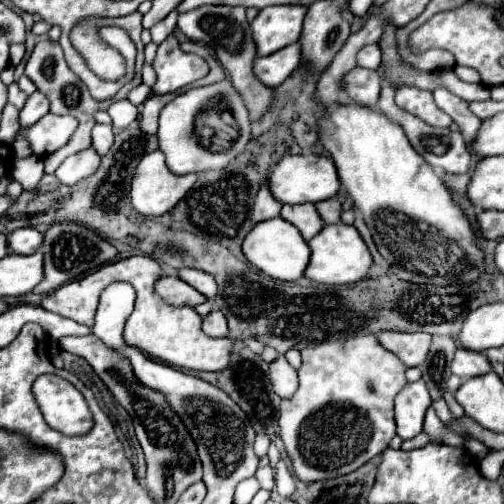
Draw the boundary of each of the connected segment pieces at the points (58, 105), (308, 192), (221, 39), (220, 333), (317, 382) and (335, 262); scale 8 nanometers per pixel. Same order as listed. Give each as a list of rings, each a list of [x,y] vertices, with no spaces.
[[[45,39],[45,41],[39,41],[39,43],[35,45],[35,49],[33,49],[33,53],[31,53],[31,57],[29,57],[27,65],[25,65],[25,75],[37,85],[37,89],[39,89],[41,93],[45,93],[45,97],[47,97],[49,103],[51,103],[51,109],[49,109],[51,113],[55,113],[55,115],[73,115],[73,117],[79,121],[79,127],[77,127],[77,131],[73,133],[73,137],[69,139],[69,143],[67,143],[65,147],[61,147],[59,151],[48,155],[47,158],[45,157],[44,172],[46,174],[54,174],[57,167],[59,167],[59,163],[65,161],[69,155],[91,147],[91,129],[93,129],[93,125],[95,125],[93,115],[95,115],[97,111],[107,109],[107,107],[111,105],[111,101],[97,101],[97,99],[93,99],[93,97],[89,95],[89,89],[85,87],[85,83],[83,83],[77,75],[73,75],[71,69],[67,67],[67,63],[65,63],[65,59],[63,59],[61,45],[59,45],[57,41]]]
[[[285,155],[283,159],[279,159],[271,167],[271,171],[267,175],[267,185],[271,189],[271,195],[279,203],[299,205],[299,203],[319,203],[319,201],[335,197],[341,183],[339,183],[339,177],[337,177],[337,171],[335,171],[331,157],[325,157],[325,155]]]
[[[203,5],[199,9],[179,15],[177,25],[185,37],[213,45],[221,65],[227,69],[227,73],[233,79],[233,85],[243,95],[247,109],[251,113],[251,121],[261,119],[271,109],[275,95],[273,95],[273,89],[263,85],[253,73],[253,59],[257,57],[257,51],[255,51],[253,35],[249,31],[249,23],[245,19],[245,9],[243,7],[227,7],[227,5]]]
[[[211,311],[207,317],[203,317],[203,331],[209,337],[227,337],[227,319],[221,311]]]
[[[355,335],[345,341],[325,341],[319,347],[301,351],[303,365],[299,367],[299,389],[293,397],[281,401],[281,439],[291,457],[293,471],[303,483],[325,481],[347,475],[365,465],[375,455],[383,453],[395,437],[393,399],[407,385],[405,365],[397,355],[383,349],[375,335]]]
[[[345,223],[325,225],[323,231],[309,241],[309,247],[311,247],[311,261],[305,271],[305,277],[317,283],[327,283],[327,285],[357,283],[367,277],[367,271],[373,265],[373,257],[363,237],[353,225],[345,225]]]

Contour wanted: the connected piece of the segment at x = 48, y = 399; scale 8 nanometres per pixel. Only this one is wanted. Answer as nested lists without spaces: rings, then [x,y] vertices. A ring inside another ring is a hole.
[[[41,375],[33,385],[33,395],[49,425],[65,435],[85,435],[93,427],[93,415],[83,395],[57,375]]]

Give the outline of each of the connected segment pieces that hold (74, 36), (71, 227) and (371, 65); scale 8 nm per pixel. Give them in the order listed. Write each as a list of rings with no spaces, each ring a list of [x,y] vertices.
[[[87,19],[85,23],[79,23],[71,33],[71,43],[101,79],[117,81],[125,73],[125,61],[115,49],[101,43],[97,29],[103,27],[105,21],[107,19]]]
[[[55,223],[55,225],[51,225],[45,231],[41,251],[45,255],[45,279],[33,289],[33,293],[39,293],[39,295],[53,293],[57,287],[65,285],[67,281],[79,279],[85,273],[95,271],[97,267],[113,261],[113,257],[117,255],[117,249],[111,243],[107,243],[95,231],[89,231],[87,227],[77,225],[77,223]]]
[[[377,43],[365,45],[359,53],[357,53],[357,65],[359,67],[367,67],[367,69],[377,69],[381,63],[381,49]]]

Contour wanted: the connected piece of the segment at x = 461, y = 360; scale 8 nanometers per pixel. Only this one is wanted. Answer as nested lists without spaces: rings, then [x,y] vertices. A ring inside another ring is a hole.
[[[457,349],[451,371],[461,379],[471,379],[477,375],[485,375],[491,371],[491,365],[483,353],[475,353],[469,349]]]

